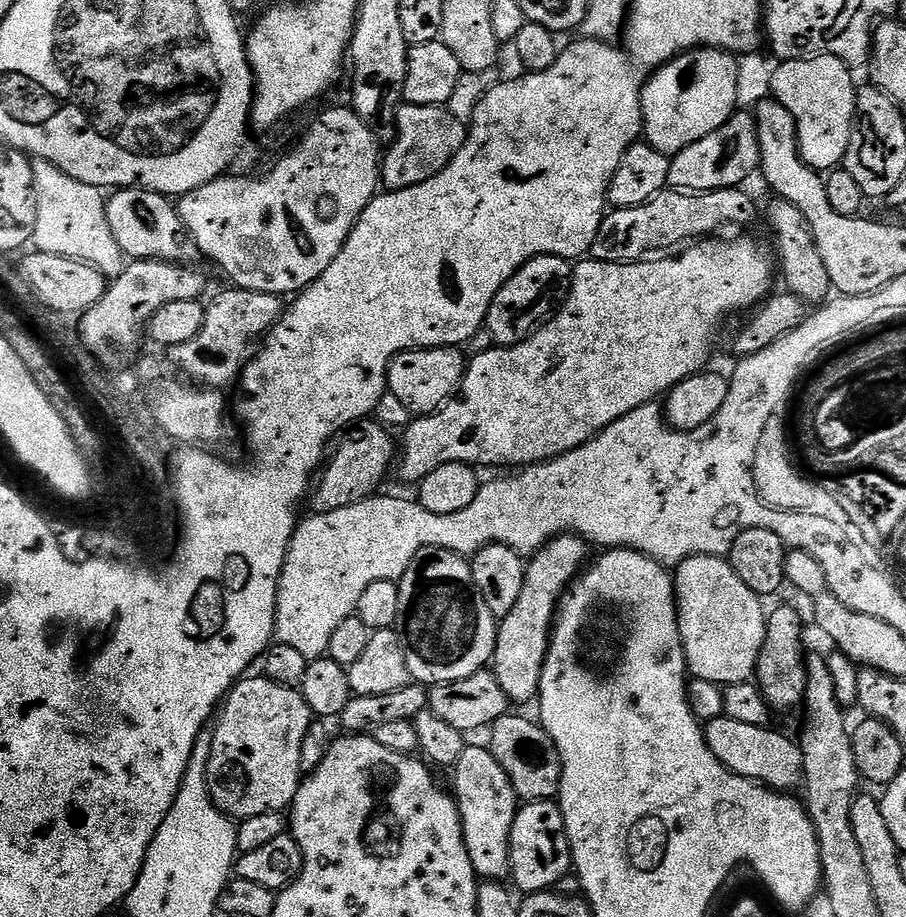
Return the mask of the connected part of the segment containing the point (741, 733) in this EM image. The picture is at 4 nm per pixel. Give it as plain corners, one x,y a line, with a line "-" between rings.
722,715
703,725
704,737
718,762
726,766
734,774
744,776
748,780
754,780
764,785
769,790
796,790
801,787
804,779
804,759
799,743
780,732
775,732
775,727
749,726
747,722
734,722
734,718

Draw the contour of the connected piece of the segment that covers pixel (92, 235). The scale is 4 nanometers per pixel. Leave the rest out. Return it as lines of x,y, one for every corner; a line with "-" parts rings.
32,160
32,173
36,191
36,225
32,235
35,247
46,254
86,262
105,278
119,276
126,267
126,257
118,242
114,242
114,234
110,234
110,222
106,222
105,193
78,182
78,178
70,178
70,174
45,160

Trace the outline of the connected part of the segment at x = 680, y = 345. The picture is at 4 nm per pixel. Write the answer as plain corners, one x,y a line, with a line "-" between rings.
704,238
685,247
684,250
685,252
677,260
645,258
636,261
635,264
611,264
610,262
598,262
591,258
581,259
572,269
572,285
568,296
555,315
545,320
522,342
509,348
488,346
485,352
478,353
473,360
471,357
467,361
464,381
460,383
458,395
449,400
440,411
413,419
403,433
403,436
405,435
404,444
402,440
402,459
398,464
398,472
400,468
401,474
412,483
412,486
416,486
427,476
434,474
438,466
446,466
450,462
479,466
481,469
482,467
504,468
500,470
520,470
529,464
543,464
582,446
587,440
593,440
606,426
630,414
630,410
638,410
645,404
659,401
686,378
695,376
697,372
705,371
709,367
708,359
712,356
712,347
716,344
716,335
719,334
724,319
727,316
736,316
739,312
747,313
768,299
773,291
772,275
777,275
778,272
778,260
769,245
767,248
766,245
759,244
756,240
736,240
733,244
719,244
716,238

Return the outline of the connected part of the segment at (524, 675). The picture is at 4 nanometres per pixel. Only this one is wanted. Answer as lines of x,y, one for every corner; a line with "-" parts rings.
565,534
551,540
527,561
522,594
518,594
514,610
502,617
496,629
496,655
490,665
498,684
513,705
528,704
531,700
533,703
540,695
544,659
552,639
552,625
560,599
585,567
589,559
587,547
589,545
581,537

